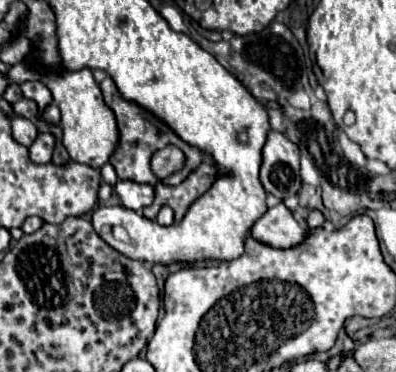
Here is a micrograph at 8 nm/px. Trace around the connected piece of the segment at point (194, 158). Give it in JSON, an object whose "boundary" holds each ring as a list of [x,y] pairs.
{"boundary":[[[109,76],[99,84],[99,88],[101,88],[101,92],[103,92],[105,104],[113,110],[115,120],[117,120],[119,144],[117,144],[117,148],[115,148],[115,152],[113,152],[113,156],[111,156],[109,162],[111,162],[113,168],[117,170],[119,180],[133,180],[133,182],[141,182],[141,184],[151,184],[151,186],[155,186],[159,180],[157,180],[157,176],[151,172],[149,160],[151,160],[151,156],[153,156],[155,150],[165,148],[165,146],[169,146],[169,144],[173,144],[173,146],[177,146],[177,148],[183,150],[183,154],[185,154],[185,164],[183,164],[183,168],[181,168],[179,172],[175,172],[173,176],[165,178],[165,180],[163,180],[165,184],[171,184],[171,186],[181,184],[181,182],[187,178],[187,174],[193,172],[193,168],[197,168],[197,164],[201,164],[203,152],[201,152],[199,148],[193,148],[193,146],[189,146],[187,142],[183,142],[167,124],[163,124],[161,120],[157,120],[151,112],[143,110],[141,106],[137,106],[137,104],[133,104],[133,102],[127,102],[127,100],[119,94],[115,82],[113,82]]]}

